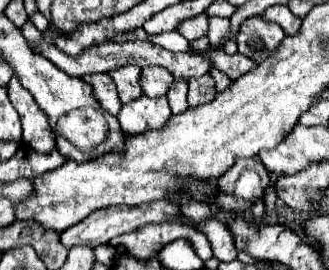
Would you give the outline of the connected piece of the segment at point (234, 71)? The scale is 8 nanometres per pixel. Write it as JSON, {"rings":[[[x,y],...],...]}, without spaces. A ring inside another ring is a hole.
{"rings":[[[216,49],[216,51],[206,51],[206,53],[200,53],[204,59],[212,61],[212,67],[220,69],[222,73],[226,73],[232,81],[246,75],[250,69],[254,69],[256,65],[248,59],[248,57],[242,57],[240,53],[236,55],[226,55],[222,49]]]}

